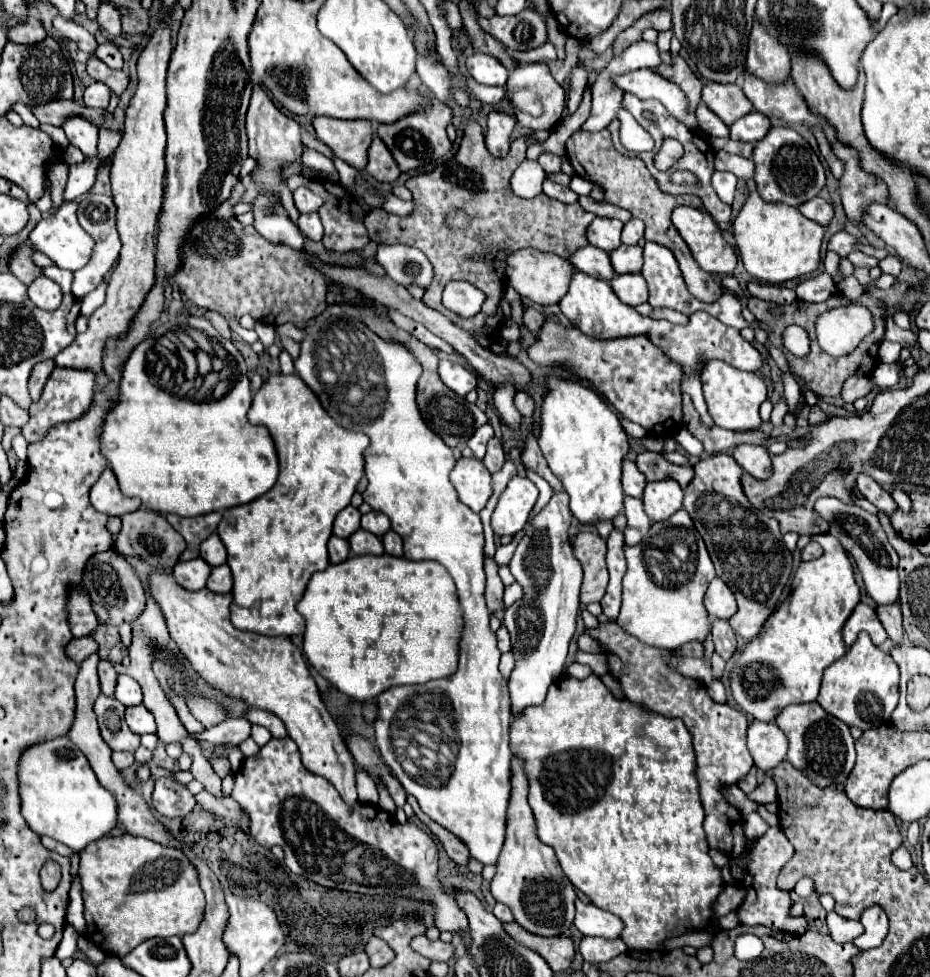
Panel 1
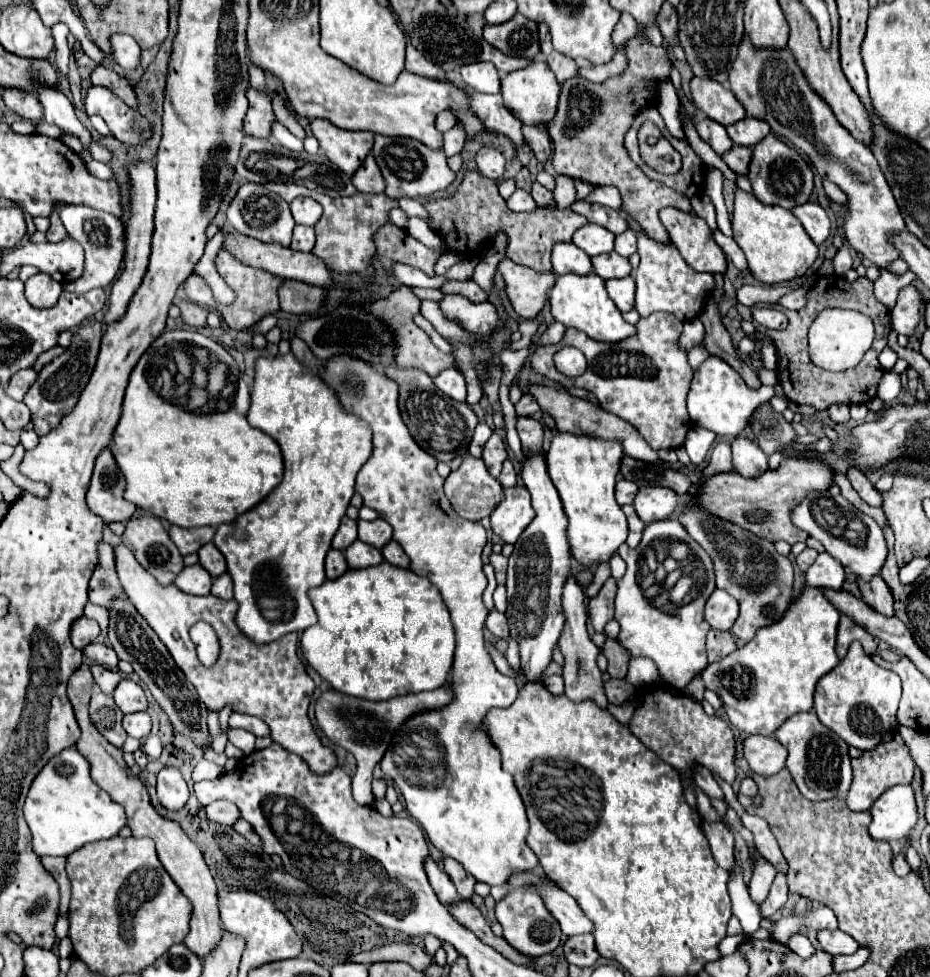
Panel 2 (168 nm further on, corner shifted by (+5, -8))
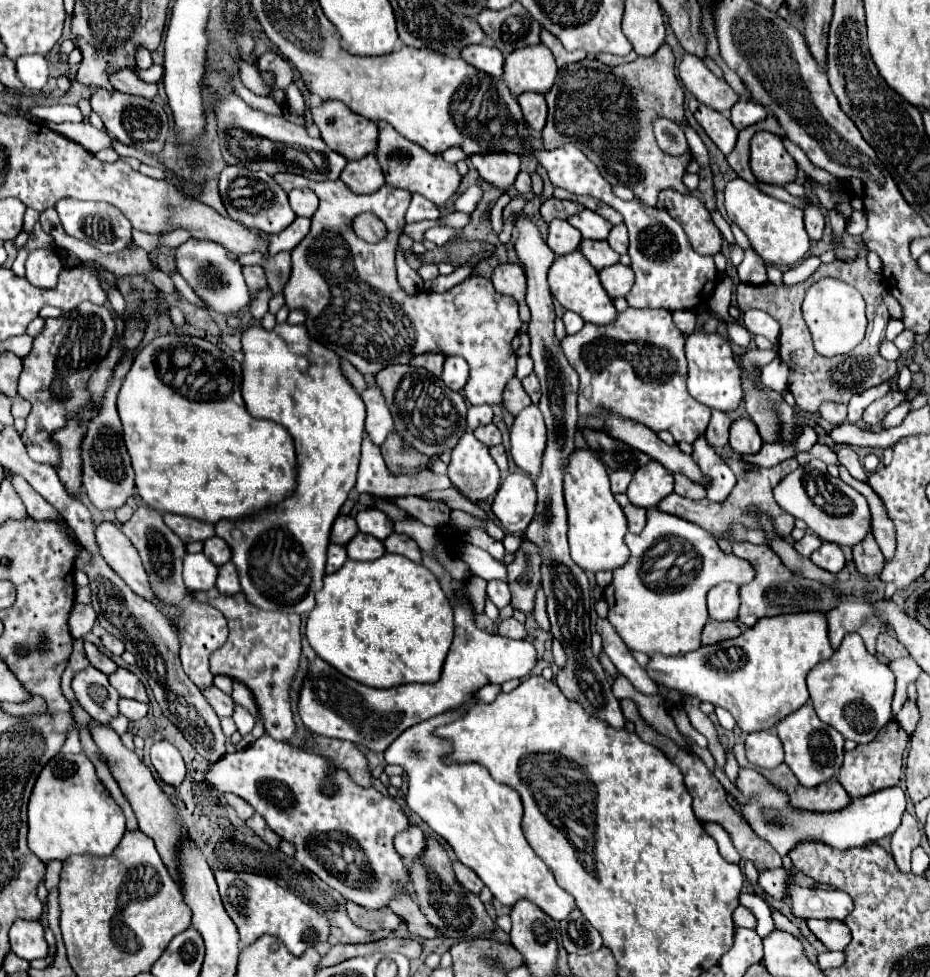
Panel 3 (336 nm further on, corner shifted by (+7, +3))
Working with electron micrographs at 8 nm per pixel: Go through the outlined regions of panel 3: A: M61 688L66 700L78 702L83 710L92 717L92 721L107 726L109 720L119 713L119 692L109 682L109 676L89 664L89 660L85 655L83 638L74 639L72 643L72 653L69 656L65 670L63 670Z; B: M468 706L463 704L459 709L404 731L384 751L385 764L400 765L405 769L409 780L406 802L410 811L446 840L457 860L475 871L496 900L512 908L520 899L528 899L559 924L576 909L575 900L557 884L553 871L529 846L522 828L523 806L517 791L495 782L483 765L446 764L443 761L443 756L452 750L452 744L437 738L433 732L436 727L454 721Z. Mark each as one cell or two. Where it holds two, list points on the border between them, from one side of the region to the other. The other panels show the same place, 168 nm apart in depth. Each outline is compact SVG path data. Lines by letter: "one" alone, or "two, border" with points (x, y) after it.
A: two, border (89, 664), (78, 670), (71, 677), (70, 688), (76, 701)
B: one

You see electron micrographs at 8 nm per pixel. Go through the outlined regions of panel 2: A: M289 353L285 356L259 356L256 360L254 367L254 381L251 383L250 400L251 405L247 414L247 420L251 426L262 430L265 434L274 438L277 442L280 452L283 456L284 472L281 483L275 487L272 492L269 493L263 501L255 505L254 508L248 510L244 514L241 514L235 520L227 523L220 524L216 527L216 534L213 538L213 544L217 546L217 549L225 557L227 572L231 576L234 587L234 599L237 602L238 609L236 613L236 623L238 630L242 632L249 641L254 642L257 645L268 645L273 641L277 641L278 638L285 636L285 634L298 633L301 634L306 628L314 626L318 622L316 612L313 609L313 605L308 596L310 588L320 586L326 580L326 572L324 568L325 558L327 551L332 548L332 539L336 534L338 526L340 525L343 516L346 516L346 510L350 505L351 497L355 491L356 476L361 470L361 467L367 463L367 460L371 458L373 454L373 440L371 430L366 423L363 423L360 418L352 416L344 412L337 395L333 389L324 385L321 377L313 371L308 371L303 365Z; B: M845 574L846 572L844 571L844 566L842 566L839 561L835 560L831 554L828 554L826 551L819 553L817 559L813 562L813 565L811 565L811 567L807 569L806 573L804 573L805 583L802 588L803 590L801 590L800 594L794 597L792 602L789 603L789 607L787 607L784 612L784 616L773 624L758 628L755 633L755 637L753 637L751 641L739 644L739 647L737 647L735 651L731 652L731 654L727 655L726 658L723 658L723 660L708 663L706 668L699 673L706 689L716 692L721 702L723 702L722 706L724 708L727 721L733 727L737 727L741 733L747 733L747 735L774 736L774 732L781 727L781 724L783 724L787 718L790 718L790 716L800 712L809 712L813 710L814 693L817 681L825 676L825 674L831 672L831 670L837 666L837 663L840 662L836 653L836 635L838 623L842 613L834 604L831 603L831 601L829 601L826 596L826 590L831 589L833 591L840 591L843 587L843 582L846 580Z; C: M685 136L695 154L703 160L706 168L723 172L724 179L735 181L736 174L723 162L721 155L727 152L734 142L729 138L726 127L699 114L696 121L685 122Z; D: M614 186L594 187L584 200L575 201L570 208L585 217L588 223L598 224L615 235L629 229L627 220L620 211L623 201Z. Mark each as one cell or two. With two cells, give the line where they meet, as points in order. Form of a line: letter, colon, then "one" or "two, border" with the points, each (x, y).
A: one
B: one
C: two, border (694, 122), (693, 125), (697, 134), (720, 155)
D: two, border (583, 200), (589, 203), (603, 204), (619, 211)

